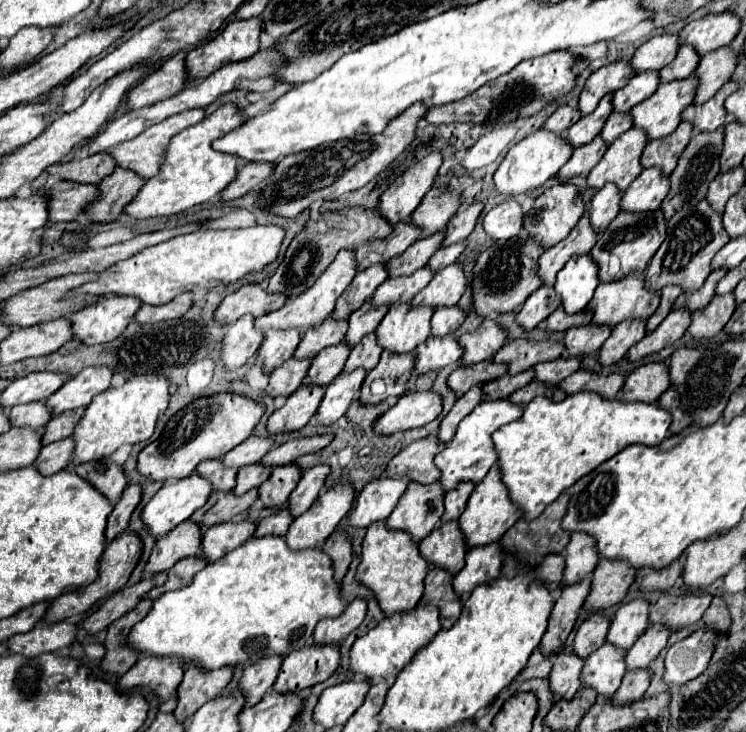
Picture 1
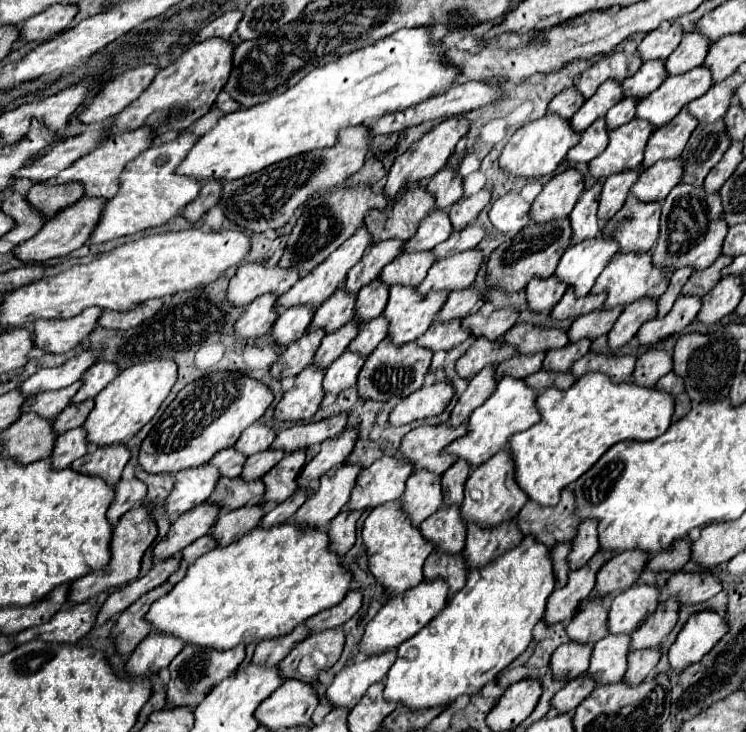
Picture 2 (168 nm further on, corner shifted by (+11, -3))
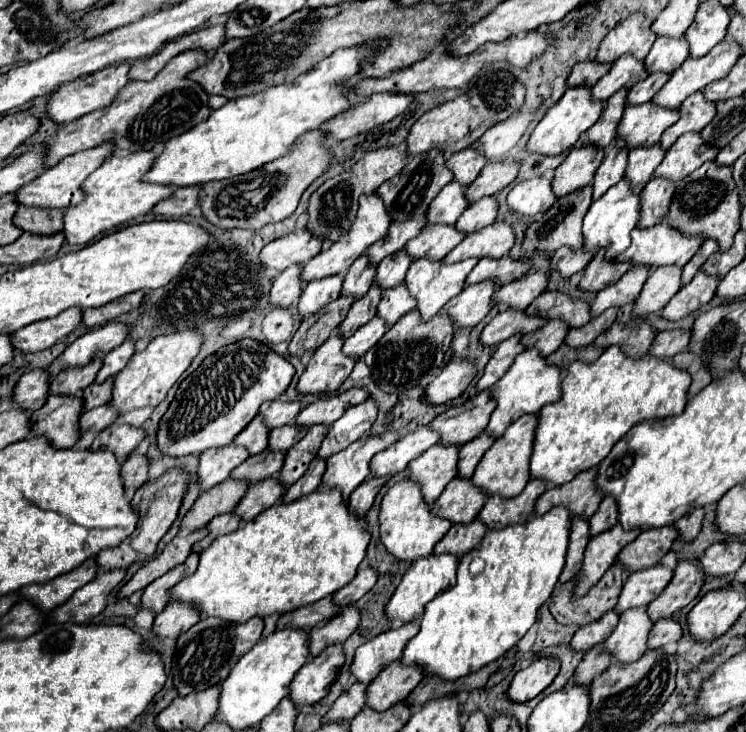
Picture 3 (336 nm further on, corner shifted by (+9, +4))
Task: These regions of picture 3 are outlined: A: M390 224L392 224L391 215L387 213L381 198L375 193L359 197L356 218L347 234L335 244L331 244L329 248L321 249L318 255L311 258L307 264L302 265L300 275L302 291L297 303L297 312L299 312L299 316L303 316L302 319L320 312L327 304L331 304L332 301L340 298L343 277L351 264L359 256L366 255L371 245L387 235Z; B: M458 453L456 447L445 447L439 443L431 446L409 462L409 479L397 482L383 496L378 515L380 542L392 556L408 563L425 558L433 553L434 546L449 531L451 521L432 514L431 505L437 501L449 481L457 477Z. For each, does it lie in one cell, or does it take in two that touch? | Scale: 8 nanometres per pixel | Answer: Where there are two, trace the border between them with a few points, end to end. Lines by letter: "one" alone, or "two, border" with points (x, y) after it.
A: two, border (343, 275), (340, 273), (328, 275), (322, 279), (315, 279), (306, 283), (302, 287)
B: two, border (409, 479), (416, 483), (423, 499), (430, 505)

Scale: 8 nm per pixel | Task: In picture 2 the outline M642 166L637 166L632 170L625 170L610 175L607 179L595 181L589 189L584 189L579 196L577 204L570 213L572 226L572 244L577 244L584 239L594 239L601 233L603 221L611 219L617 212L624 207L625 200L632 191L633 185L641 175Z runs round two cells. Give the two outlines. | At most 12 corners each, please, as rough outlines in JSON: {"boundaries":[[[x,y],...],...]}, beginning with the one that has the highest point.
{"boundaries":[[[642,166],[604,180],[598,218],[606,221],[624,207]],[[604,179],[584,189],[571,211],[572,244],[601,233]]]}

